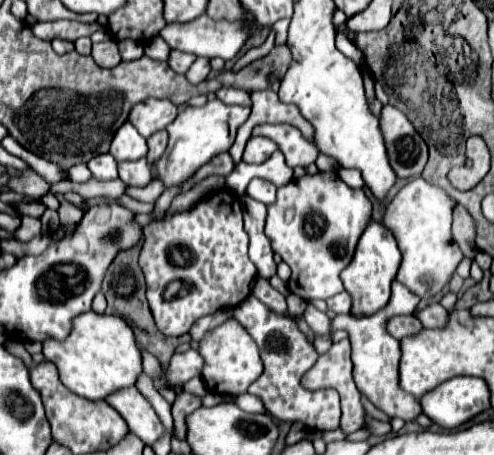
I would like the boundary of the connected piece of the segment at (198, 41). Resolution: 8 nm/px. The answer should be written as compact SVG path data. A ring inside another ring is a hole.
M200 16L200 20L196 20L192 24L168 24L168 28L164 28L164 32L160 36L166 40L166 44L172 50L190 52L196 56L208 56L208 58L220 56L222 60L232 60L248 44L248 40L254 38L256 32L260 32L264 28L266 26L258 24L256 20L230 22L230 20L212 20L210 16Z

